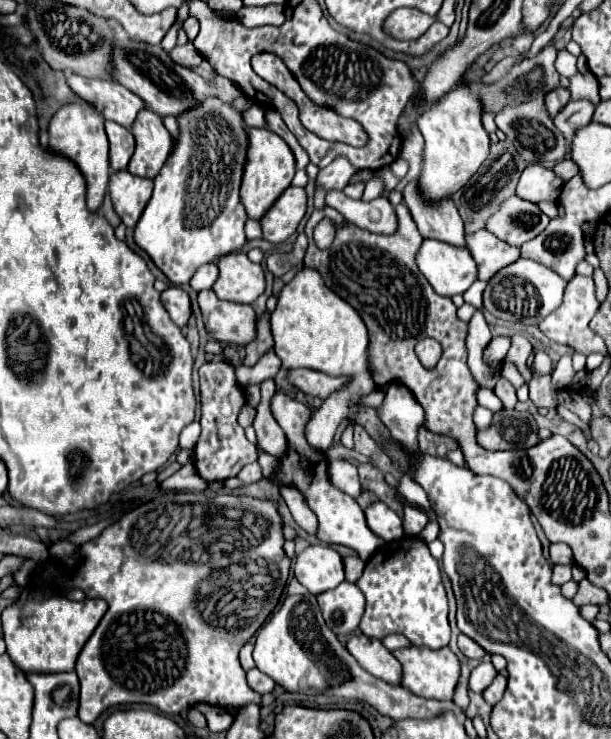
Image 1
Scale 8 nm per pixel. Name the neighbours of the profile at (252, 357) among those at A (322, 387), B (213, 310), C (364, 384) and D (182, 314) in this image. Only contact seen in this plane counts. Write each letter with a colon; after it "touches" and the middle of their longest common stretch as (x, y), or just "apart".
A: apart
B: touches (256, 332)
C: touches (271, 330)
D: apart

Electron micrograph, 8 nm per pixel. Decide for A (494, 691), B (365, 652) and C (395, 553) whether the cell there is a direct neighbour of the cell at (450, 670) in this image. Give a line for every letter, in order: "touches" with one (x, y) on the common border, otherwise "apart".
A: apart
B: touches (400, 666)
C: touches (429, 647)

